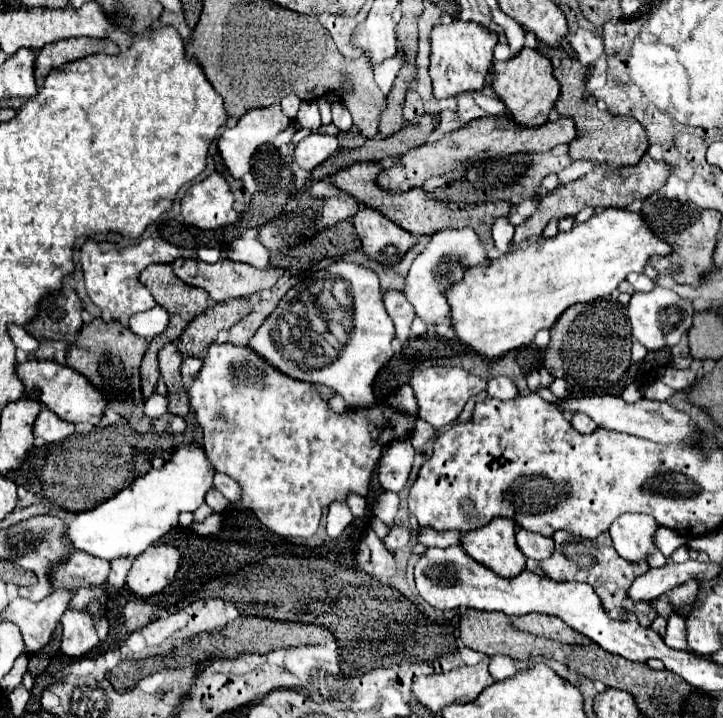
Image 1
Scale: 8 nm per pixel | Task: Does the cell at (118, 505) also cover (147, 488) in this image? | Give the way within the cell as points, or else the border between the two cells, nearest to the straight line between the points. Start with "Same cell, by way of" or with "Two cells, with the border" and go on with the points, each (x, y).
Same cell, by way of (132, 500)

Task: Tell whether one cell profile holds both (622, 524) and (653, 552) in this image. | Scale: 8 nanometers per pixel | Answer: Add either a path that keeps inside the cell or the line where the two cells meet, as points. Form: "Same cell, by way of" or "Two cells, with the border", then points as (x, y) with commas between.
Same cell, by way of (641, 534)

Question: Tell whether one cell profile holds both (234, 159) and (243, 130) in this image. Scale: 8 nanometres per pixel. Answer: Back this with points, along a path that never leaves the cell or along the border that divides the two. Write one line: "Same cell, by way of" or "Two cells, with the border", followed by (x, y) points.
Same cell, by way of (243, 145)

